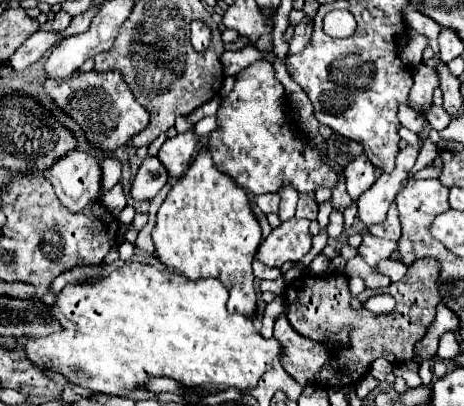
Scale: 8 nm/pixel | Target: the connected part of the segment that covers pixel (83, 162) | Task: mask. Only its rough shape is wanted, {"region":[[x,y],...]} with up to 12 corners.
{"region":[[67,153],[45,169],[73,213],[99,197],[101,167]]}

